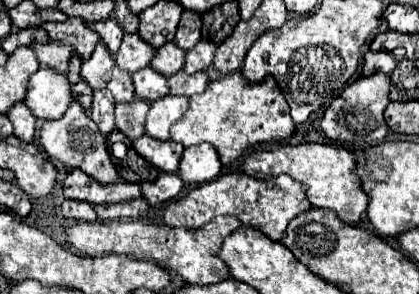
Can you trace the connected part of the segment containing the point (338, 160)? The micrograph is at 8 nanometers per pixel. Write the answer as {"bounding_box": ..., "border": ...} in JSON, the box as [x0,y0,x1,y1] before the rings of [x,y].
{"bounding_box":[242,142,368,224],"border":[[[310,142],[310,144],[298,144],[298,146],[282,144],[274,150],[256,150],[244,160],[242,170],[254,178],[270,178],[270,176],[288,174],[308,188],[306,194],[314,208],[330,208],[338,214],[342,222],[354,224],[366,212],[366,202],[368,202],[366,194],[360,188],[360,178],[352,174],[354,164],[356,164],[354,156],[346,148]]]}

